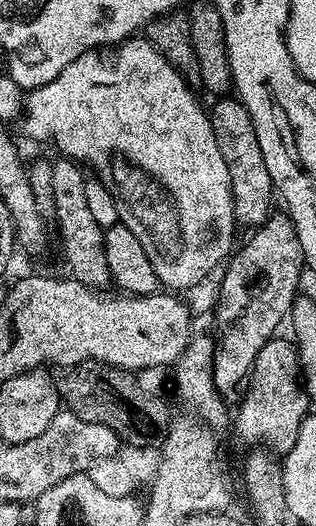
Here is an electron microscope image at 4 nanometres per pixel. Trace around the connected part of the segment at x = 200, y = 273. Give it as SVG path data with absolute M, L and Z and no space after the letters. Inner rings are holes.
M133 36L111 52L78 56L57 78L31 91L22 107L26 137L36 142L52 141L64 153L61 155L92 165L91 173L116 201L120 223L146 248L161 287L176 292L198 285L234 250L230 172L226 172L222 152L218 152L209 111L196 103L187 85L191 86L147 37Z

